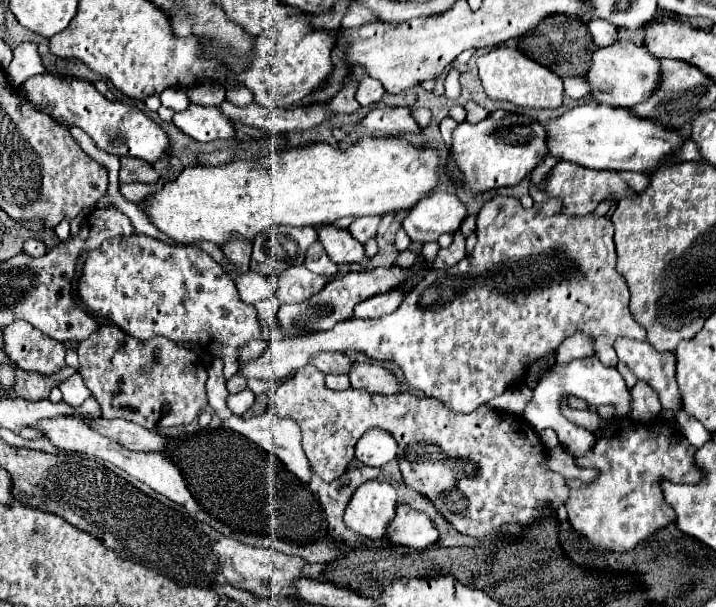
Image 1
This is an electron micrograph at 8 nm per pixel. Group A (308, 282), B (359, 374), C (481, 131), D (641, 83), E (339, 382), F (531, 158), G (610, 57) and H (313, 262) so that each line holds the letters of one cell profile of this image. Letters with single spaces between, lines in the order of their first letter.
A
B
C F
D G
E
H

